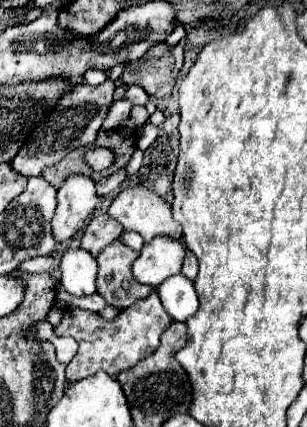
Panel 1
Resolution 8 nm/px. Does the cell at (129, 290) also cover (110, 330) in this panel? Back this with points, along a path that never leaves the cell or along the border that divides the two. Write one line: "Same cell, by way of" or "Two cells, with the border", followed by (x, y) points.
Two cells, with the border (120, 310), (125, 310), (127, 309), (127, 307), (134, 305), (137, 301), (146, 299), (151, 293), (154, 293), (156, 290)

